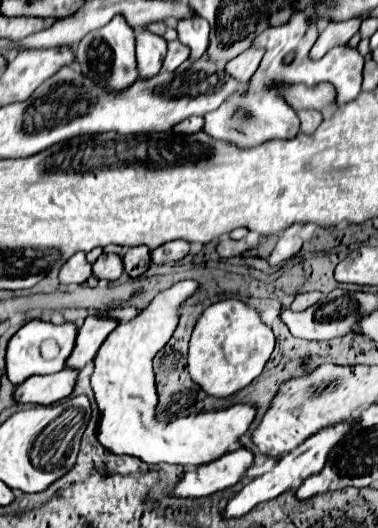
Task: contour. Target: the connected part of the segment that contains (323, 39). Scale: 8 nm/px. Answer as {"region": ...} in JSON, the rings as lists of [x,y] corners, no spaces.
{"region":[[[351,18],[351,20],[341,20],[341,22],[331,22],[317,38],[317,42],[313,44],[309,56],[313,60],[319,60],[321,56],[325,56],[331,48],[339,46],[339,44],[347,44],[351,40],[353,34],[359,32],[361,26],[361,18]]]}

